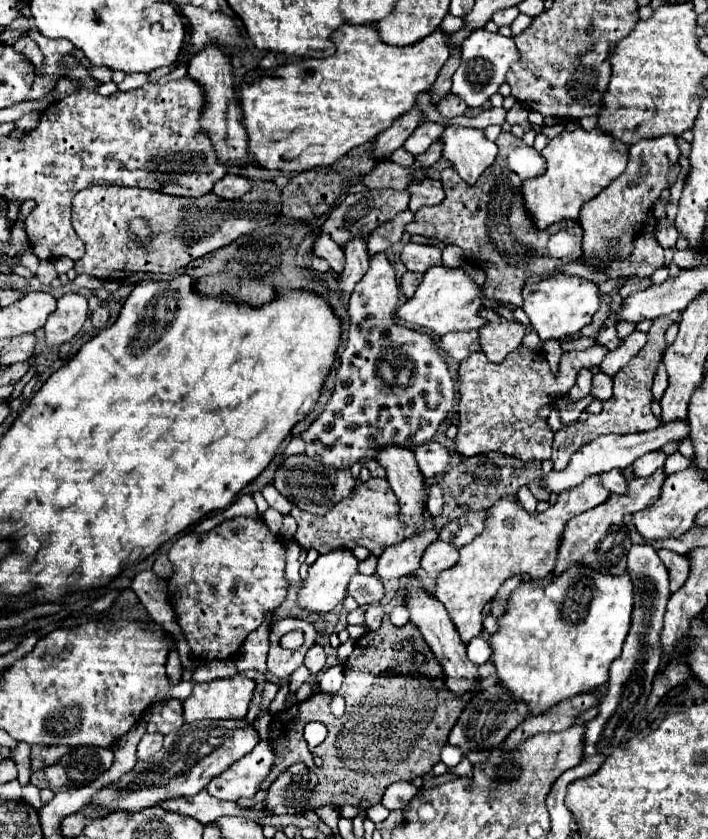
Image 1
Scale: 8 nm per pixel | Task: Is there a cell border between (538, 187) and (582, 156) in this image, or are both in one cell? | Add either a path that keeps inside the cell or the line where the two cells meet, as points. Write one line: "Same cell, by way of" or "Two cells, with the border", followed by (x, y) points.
Same cell, by way of (547, 189)

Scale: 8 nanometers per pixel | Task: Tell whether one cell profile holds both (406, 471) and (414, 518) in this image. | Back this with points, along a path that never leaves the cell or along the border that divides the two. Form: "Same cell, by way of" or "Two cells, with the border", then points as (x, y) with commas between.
Same cell, by way of (415, 518)

